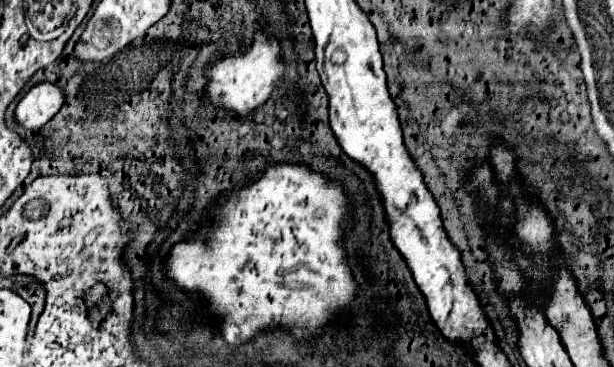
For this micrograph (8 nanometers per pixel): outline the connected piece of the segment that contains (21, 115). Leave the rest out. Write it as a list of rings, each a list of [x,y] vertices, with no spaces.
[[[52,82],[32,86],[16,106],[16,122],[26,130],[40,130],[64,104],[62,90]]]

